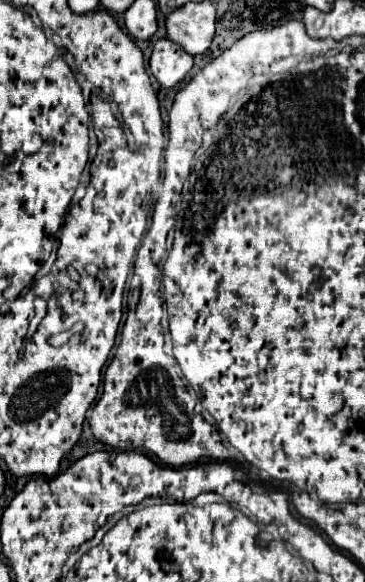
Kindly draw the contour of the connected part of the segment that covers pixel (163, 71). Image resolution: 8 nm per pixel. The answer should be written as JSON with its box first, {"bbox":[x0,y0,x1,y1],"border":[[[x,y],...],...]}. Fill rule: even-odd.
{"bbox":[151,39,193,89],"border":[[[159,39],[153,47],[151,55],[151,73],[159,81],[163,89],[173,89],[179,85],[191,71],[193,57],[189,57],[179,45],[173,41]]]}

